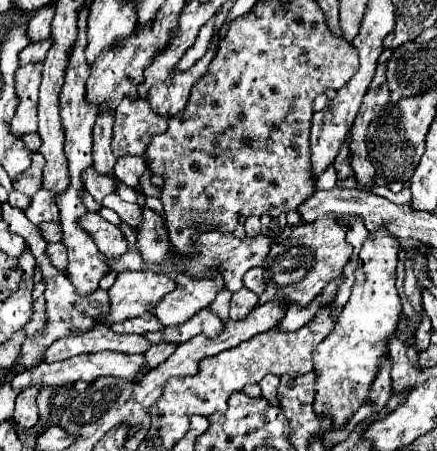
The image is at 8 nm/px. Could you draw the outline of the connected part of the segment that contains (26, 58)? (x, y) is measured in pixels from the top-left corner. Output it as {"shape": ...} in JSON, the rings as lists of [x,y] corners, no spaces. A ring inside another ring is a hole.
{"shape":[[[50,40],[28,44],[24,48],[24,52],[20,52],[20,64],[38,64],[38,62],[42,62],[48,48],[50,48]]]}

